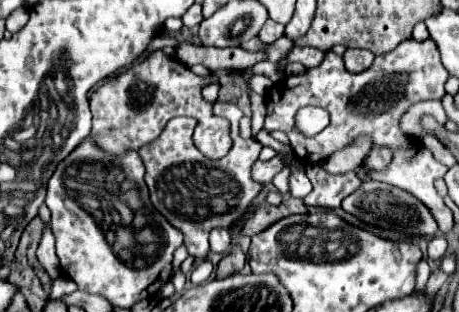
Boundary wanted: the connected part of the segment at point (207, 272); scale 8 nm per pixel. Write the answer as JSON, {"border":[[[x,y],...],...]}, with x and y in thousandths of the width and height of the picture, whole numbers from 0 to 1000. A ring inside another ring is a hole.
{"border":[[[451,830],[442,833],[420,869],[416,872],[414,897],[425,913],[436,913],[449,901],[464,872],[464,849]]]}

